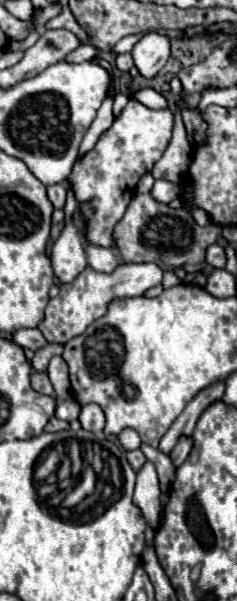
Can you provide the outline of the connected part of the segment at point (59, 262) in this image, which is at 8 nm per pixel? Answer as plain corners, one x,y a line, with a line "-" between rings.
65,183
65,187
67,187
65,229
51,249
51,263
53,263
55,277
61,283
71,283
71,279
75,279
87,267
87,255
85,255
85,245
81,241
81,235
71,219
71,215
79,203
75,199
71,183

